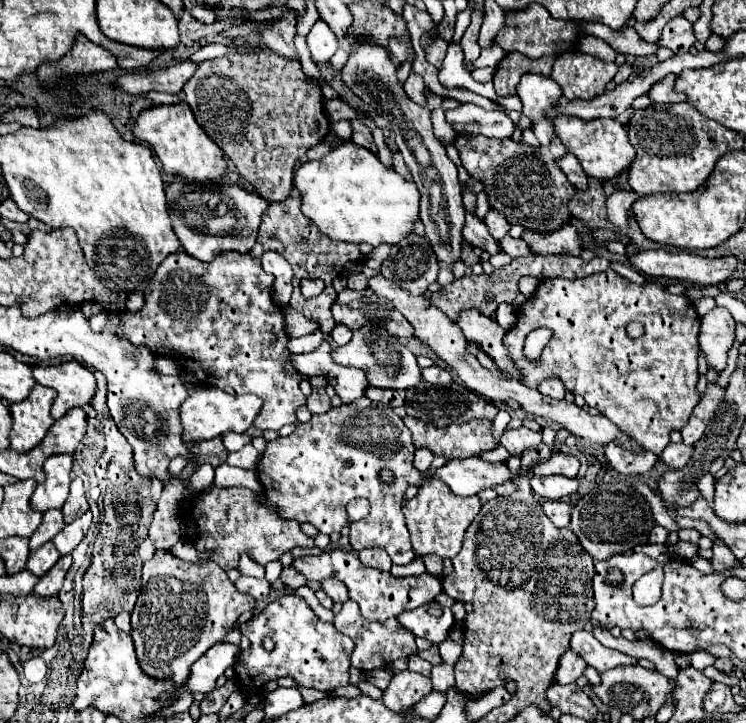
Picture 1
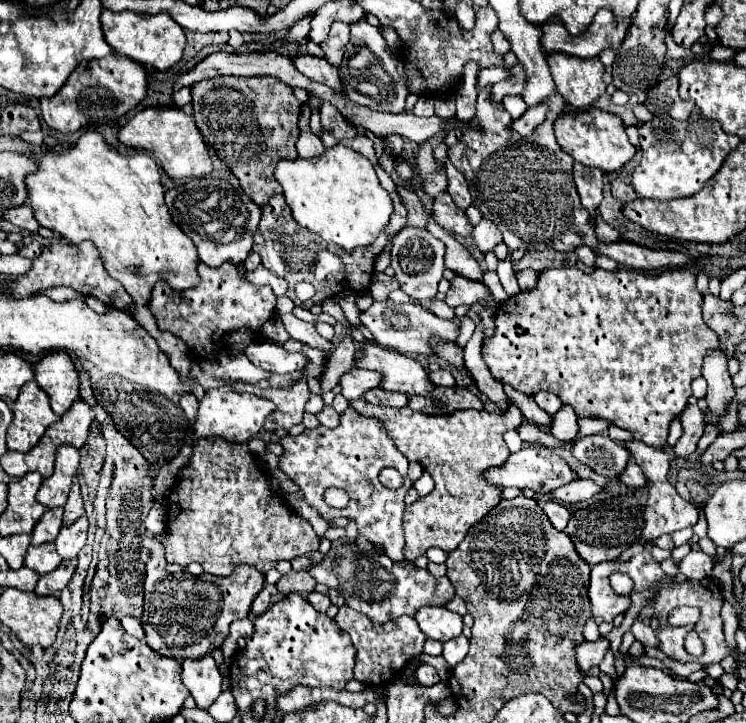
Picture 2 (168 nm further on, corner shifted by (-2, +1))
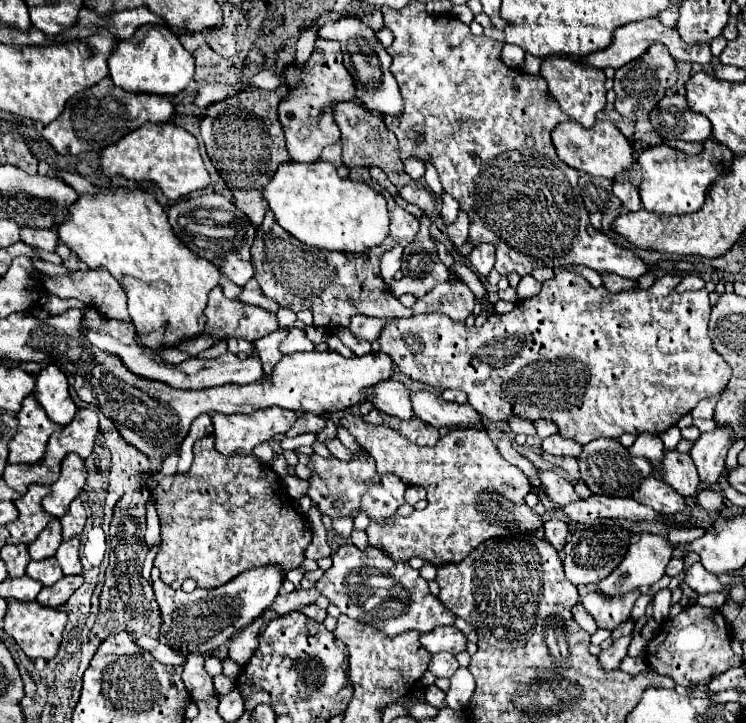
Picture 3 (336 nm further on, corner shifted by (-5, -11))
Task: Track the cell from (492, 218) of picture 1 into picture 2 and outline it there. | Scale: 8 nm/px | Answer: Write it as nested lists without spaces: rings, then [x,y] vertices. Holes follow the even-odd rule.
[[[481,220],[481,222],[473,228],[473,240],[475,240],[477,248],[479,248],[483,254],[487,254],[487,252],[491,252],[491,250],[503,240],[503,236],[501,236],[499,228],[497,228],[493,222]]]

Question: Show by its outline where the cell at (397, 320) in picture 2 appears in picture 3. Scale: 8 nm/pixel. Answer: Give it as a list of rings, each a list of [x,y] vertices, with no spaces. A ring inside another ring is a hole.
[[[568,270],[560,272],[552,280],[546,280],[542,284],[542,290],[528,300],[516,302],[516,308],[510,314],[492,314],[480,328],[468,328],[462,322],[452,322],[444,314],[420,314],[420,316],[410,316],[410,318],[396,318],[388,322],[380,336],[378,342],[382,346],[382,352],[386,352],[398,370],[412,380],[424,382],[434,388],[458,388],[468,394],[468,404],[482,416],[486,416],[490,422],[508,422],[512,414],[518,414],[528,420],[554,420],[554,424],[560,428],[560,434],[566,438],[576,438],[580,444],[588,444],[590,440],[596,438],[618,438],[620,434],[662,434],[670,426],[674,426],[684,414],[688,414],[702,398],[714,396],[720,390],[726,388],[730,380],[730,366],[728,362],[714,350],[712,340],[708,336],[708,318],[710,318],[710,302],[708,302],[708,292],[706,288],[702,290],[690,290],[690,292],[676,292],[676,286],[680,284],[680,276],[676,274],[666,274],[660,276],[648,290],[624,290],[624,292],[608,292],[606,288],[592,288],[582,276],[572,274]]]

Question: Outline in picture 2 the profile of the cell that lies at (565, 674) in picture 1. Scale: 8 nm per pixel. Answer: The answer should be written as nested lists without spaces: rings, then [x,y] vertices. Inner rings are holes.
[[[599,638],[595,642],[585,642],[577,646],[577,664],[583,672],[587,672],[591,666],[599,666],[603,656],[609,650],[609,640],[607,638]]]

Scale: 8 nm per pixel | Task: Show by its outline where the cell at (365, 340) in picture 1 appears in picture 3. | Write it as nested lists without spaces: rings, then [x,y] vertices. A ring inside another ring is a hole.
[[[410,390],[410,402],[414,416],[420,420],[440,428],[456,428],[456,426],[468,426],[468,428],[482,428],[480,414],[470,408],[468,404],[454,404],[440,398],[436,392],[430,390]]]

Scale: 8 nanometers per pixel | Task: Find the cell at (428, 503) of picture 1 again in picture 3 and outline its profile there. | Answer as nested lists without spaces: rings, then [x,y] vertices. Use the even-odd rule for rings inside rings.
[[[346,414],[340,422],[358,440],[358,444],[364,446],[368,454],[374,456],[378,472],[382,474],[392,472],[400,476],[406,484],[422,486],[428,494],[428,506],[424,510],[414,510],[408,518],[396,516],[394,524],[386,524],[386,528],[378,528],[378,524],[368,526],[366,534],[368,534],[370,546],[382,550],[392,562],[408,562],[414,556],[420,556],[432,562],[434,566],[462,562],[480,542],[488,538],[510,536],[522,530],[534,532],[542,528],[542,518],[534,514],[524,502],[524,496],[532,490],[526,474],[502,458],[502,454],[496,450],[486,430],[458,428],[458,430],[450,430],[434,446],[418,446],[386,424],[364,422],[360,414]]]

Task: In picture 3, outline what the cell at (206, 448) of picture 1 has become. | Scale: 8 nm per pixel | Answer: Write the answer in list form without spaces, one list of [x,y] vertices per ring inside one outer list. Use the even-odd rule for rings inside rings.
[[[206,436],[194,444],[194,462],[186,474],[164,476],[156,486],[154,480],[140,480],[156,496],[156,510],[162,526],[162,548],[154,560],[161,579],[168,585],[194,578],[200,588],[214,588],[230,582],[254,566],[282,566],[286,572],[300,568],[304,552],[312,542],[308,522],[284,494],[280,476],[266,468],[256,456],[222,456],[214,448],[214,438]]]

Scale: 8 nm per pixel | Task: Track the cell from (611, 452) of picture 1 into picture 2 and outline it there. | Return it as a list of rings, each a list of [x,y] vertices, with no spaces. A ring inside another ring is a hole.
[[[629,460],[625,472],[621,474],[621,480],[631,488],[645,488],[647,486],[647,478],[645,478],[643,470],[639,468],[639,464],[635,464],[635,460]]]

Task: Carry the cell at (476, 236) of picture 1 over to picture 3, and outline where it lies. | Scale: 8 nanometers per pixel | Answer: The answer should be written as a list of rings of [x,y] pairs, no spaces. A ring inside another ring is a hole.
[[[348,100],[348,102],[336,102],[334,108],[334,120],[342,132],[342,162],[348,168],[356,168],[356,166],[380,166],[386,176],[390,178],[390,182],[398,188],[400,196],[410,202],[416,204],[424,214],[428,212],[436,212],[438,208],[438,200],[436,196],[420,182],[420,180],[412,180],[402,166],[400,160],[400,152],[398,152],[398,144],[396,144],[396,136],[386,128],[384,120],[372,112],[366,112],[366,108],[362,108],[362,104]]]

